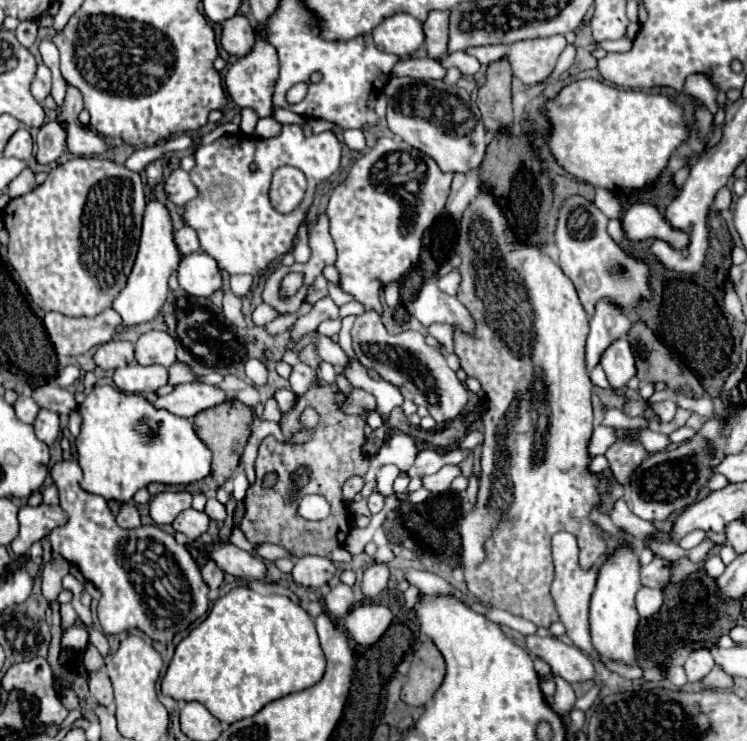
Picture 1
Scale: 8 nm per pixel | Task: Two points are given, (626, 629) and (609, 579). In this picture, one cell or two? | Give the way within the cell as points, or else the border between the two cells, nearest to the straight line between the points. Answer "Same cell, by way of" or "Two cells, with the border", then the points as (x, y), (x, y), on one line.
Same cell, by way of (615, 592)

